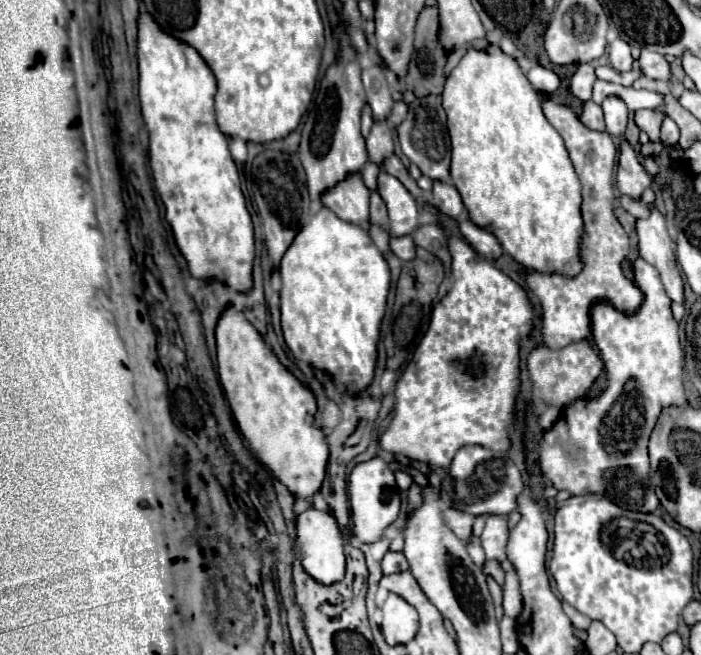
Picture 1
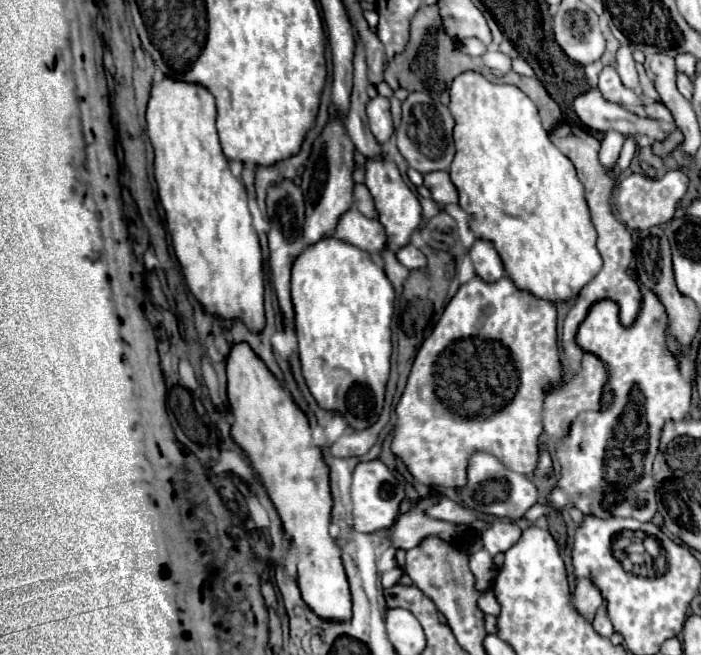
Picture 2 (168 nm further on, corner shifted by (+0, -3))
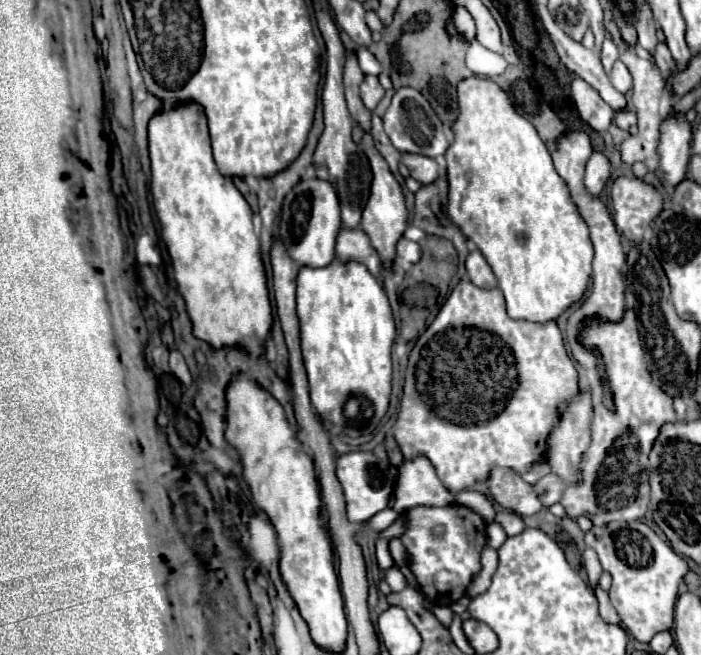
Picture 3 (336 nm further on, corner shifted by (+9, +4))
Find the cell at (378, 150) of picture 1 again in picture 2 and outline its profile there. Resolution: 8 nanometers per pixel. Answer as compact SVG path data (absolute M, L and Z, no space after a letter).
M373 97L367 103L367 117L369 117L369 127L371 133L379 143L385 143L391 133L393 133L393 123L391 123L391 113L389 113L389 99L387 97Z

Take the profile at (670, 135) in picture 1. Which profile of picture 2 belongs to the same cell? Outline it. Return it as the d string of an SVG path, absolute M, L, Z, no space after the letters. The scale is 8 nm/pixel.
M589 89L587 93L579 95L573 101L573 109L583 125L587 125L589 129L601 131L601 133L607 133L607 131L617 131L621 135L643 133L657 141L667 137L667 133L659 129L655 119L645 119L645 117L641 119L641 117L629 113L621 105L607 101L599 93L599 89Z

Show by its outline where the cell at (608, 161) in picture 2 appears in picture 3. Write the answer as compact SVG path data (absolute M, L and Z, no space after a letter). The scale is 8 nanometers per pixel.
M594 150L588 164L586 164L586 178L584 178L588 192L598 196L608 178L610 178L610 162L604 156L604 152Z

